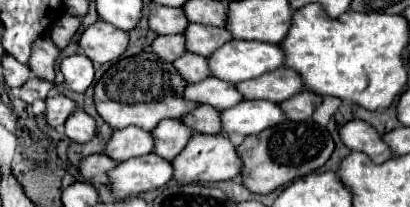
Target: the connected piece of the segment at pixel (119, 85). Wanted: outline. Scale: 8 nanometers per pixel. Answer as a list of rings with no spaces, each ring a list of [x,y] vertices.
[[[140,52],[130,58],[120,58],[106,70],[94,86],[94,102],[98,114],[112,128],[126,128],[134,124],[144,130],[154,130],[160,120],[182,118],[200,106],[198,102],[184,98],[186,86],[188,82],[180,76],[172,62],[164,62],[154,52]]]

